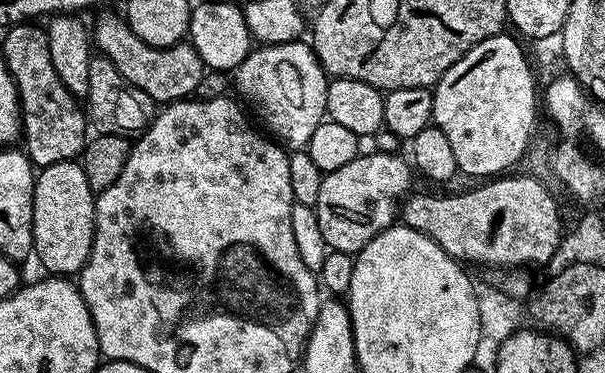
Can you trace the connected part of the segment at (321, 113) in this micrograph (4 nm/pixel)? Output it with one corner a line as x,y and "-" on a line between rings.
301,42
258,46
235,68
235,87
241,90
240,98
253,106
252,114
265,122
264,130
289,149
308,148
311,133
326,118
327,89
331,82
315,52

